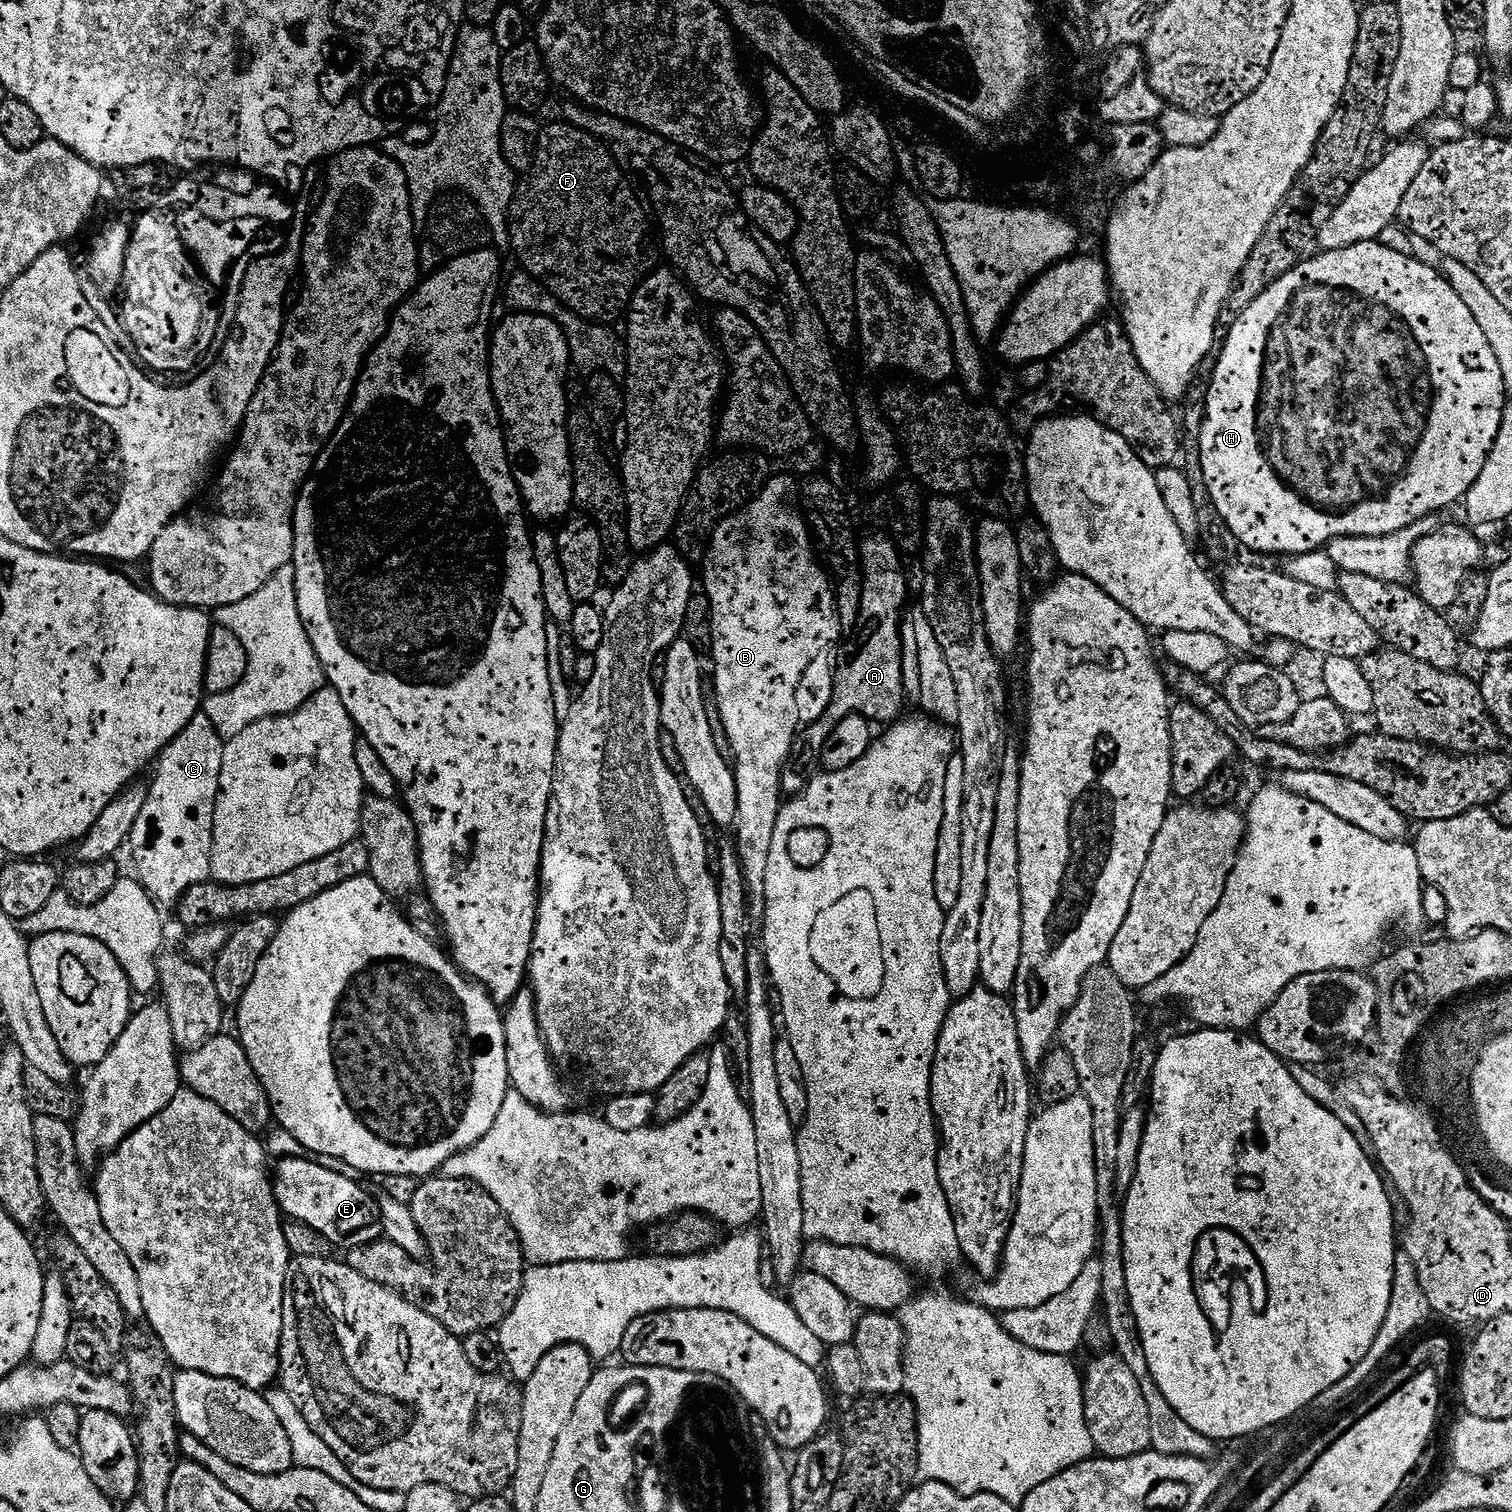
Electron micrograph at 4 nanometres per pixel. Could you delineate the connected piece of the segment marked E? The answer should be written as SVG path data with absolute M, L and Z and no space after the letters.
M312 1158L284 1160L274 1168L276 1200L285 1217L293 1216L300 1224L313 1228L320 1236L333 1240L342 1250L364 1247L385 1235L377 1197L360 1184L332 1168L323 1168Z

